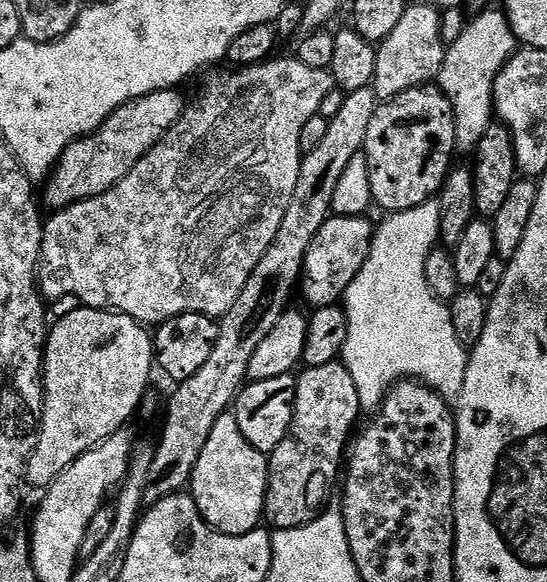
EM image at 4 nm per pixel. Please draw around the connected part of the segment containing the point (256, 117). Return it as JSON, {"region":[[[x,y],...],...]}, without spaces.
{"region":[[[297,57],[290,59],[267,58],[253,66],[234,69],[231,75],[218,79],[194,104],[187,106],[178,120],[170,126],[169,131],[158,140],[158,144],[112,189],[100,193],[91,199],[81,199],[70,207],[55,210],[49,220],[45,220],[42,229],[42,247],[36,266],[36,283],[41,294],[47,300],[55,301],[71,295],[79,299],[81,306],[113,311],[127,315],[143,325],[159,325],[167,319],[180,314],[200,314],[209,317],[221,317],[233,305],[240,289],[248,281],[252,269],[256,269],[258,258],[264,250],[263,239],[267,234],[266,222],[270,219],[270,206],[286,179],[286,174],[293,172],[300,163],[298,142],[302,139],[302,126],[313,117],[318,106],[332,88],[332,80],[325,70],[309,67]]]}

